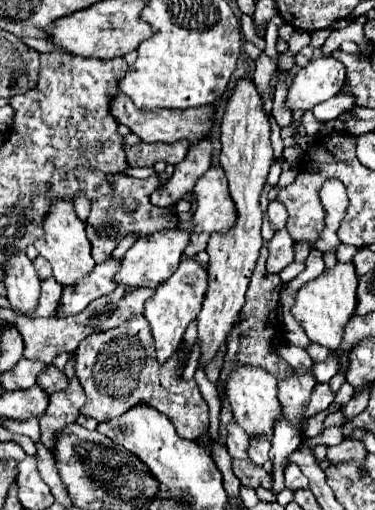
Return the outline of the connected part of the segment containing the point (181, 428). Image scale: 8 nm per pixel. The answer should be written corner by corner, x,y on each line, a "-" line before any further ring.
141,314
117,328
85,338
75,354
75,372
87,394
85,406
81,406
83,416
105,422
125,414
137,404
147,404
165,414
173,422
177,434
185,440
199,440
207,432
209,410
195,380
183,380
183,366
177,366
177,362
173,362
173,366
161,366
157,362
149,324

